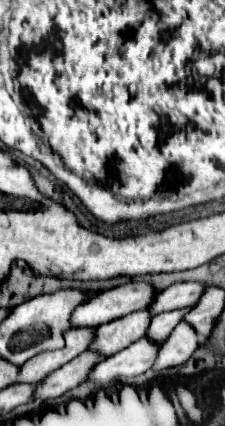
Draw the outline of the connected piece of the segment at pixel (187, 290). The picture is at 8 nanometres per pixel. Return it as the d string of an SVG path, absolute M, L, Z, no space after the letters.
M198 282L172 284L170 288L166 288L154 296L154 300L148 306L148 312L150 312L150 316L158 316L162 312L188 308L188 306L196 304L196 300L200 298L200 292L204 292L204 286Z

